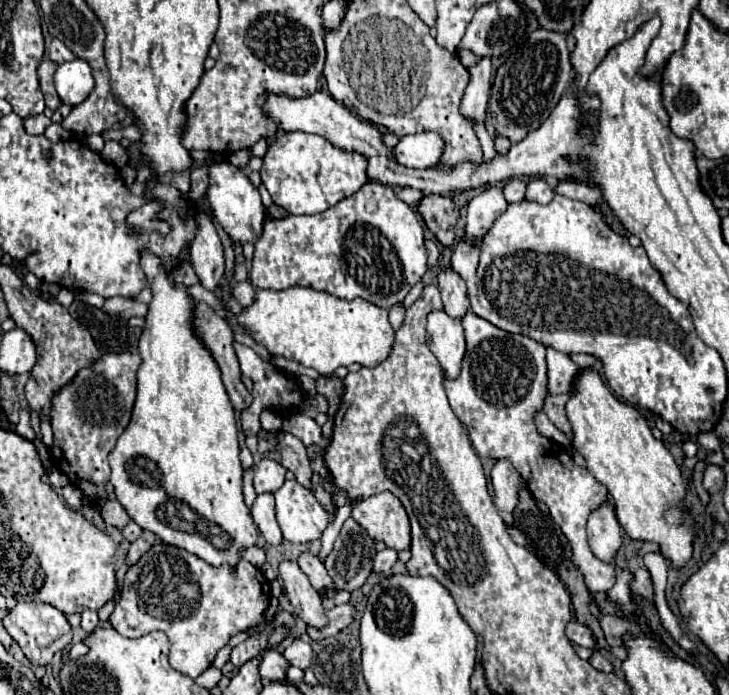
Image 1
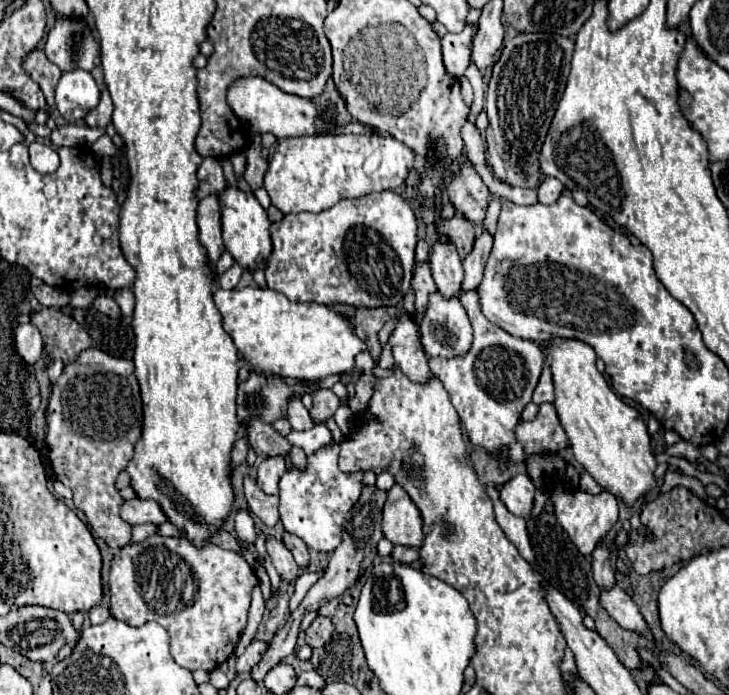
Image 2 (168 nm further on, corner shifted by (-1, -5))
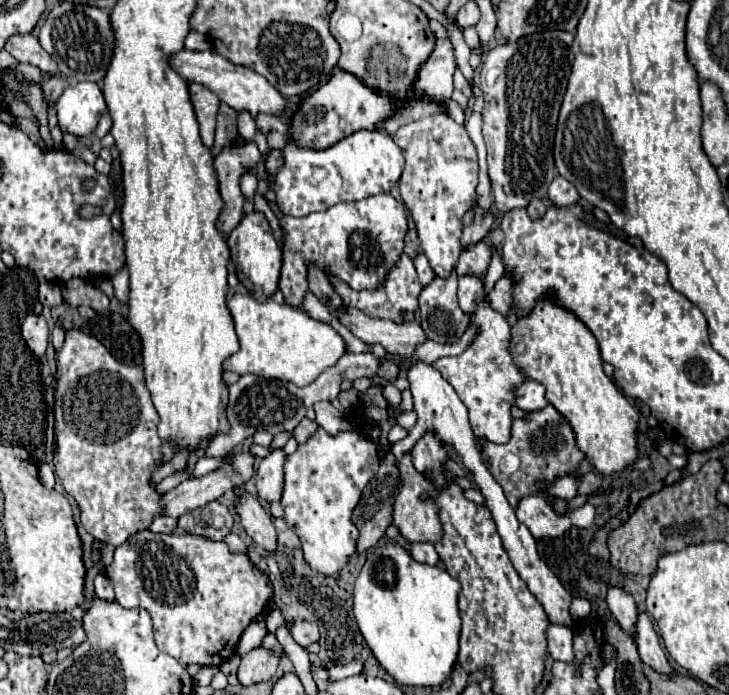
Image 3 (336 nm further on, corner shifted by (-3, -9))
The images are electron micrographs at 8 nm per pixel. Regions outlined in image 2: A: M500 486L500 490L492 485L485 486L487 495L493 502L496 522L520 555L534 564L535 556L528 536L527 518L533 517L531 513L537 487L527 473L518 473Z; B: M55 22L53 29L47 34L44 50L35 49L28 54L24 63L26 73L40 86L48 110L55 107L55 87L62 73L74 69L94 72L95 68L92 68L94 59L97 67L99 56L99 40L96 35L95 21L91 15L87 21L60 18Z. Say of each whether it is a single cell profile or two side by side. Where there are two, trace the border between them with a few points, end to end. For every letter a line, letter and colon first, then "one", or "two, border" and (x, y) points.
A: two, border (499, 490), (498, 496), (500, 501), (513, 514), (526, 518)
B: two, border (43, 50), (43, 53), (62, 72)

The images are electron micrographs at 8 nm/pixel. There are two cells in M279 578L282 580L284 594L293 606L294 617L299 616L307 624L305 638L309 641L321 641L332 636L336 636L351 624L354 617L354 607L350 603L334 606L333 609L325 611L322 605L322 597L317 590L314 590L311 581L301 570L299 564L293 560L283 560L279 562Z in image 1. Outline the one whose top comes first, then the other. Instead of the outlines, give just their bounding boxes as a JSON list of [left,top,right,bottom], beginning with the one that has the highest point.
[[279,560,328,629],[305,603,354,641]]

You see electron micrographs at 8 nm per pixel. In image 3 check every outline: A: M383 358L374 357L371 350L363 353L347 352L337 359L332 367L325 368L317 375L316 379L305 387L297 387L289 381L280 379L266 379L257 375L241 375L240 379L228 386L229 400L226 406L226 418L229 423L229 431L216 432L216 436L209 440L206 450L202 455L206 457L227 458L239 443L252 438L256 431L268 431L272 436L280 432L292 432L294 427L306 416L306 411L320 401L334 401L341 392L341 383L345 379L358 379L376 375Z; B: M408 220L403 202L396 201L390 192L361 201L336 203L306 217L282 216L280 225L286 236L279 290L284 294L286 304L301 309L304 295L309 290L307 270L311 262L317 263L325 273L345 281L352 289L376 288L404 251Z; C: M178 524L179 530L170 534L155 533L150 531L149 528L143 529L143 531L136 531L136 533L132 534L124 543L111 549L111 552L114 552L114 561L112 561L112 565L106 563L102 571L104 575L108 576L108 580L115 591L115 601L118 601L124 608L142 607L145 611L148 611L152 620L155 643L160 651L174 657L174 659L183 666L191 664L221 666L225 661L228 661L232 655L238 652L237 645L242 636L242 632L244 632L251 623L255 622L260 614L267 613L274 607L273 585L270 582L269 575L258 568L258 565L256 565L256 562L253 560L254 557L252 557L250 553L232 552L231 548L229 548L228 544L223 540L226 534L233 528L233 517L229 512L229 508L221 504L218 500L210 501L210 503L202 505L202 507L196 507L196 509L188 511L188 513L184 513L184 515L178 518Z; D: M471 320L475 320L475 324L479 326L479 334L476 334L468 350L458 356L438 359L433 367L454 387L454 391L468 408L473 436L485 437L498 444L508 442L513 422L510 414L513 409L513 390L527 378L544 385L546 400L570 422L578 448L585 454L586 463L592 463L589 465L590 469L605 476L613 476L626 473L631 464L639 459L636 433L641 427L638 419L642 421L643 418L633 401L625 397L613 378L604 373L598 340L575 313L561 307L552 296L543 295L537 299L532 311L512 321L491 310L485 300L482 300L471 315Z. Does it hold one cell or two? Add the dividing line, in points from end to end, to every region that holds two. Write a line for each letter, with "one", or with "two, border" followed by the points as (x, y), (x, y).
A: one
B: one
C: two, border (179, 530), (182, 529), (191, 534), (201, 534), (214, 540), (222, 540)
D: two, border (510, 321), (508, 350), (513, 364), (525, 377)

